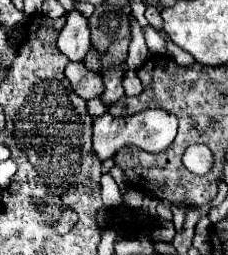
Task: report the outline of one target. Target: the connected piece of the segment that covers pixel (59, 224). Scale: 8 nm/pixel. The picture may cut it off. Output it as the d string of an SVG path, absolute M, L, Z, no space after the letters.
M63 207L63 213L59 215L59 219L55 219L55 229L59 235L65 235L75 223L77 223L77 213L69 207Z

